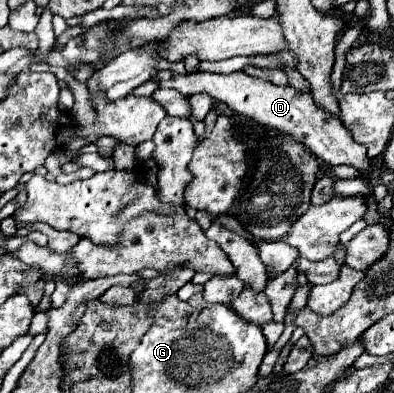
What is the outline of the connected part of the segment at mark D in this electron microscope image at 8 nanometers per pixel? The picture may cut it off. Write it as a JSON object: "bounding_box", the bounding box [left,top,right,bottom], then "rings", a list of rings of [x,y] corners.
{"bounding_box":[159,70,369,170],"rings":[[[171,70],[163,72],[163,80],[159,80],[163,88],[175,88],[185,96],[193,96],[199,92],[207,92],[211,98],[225,102],[235,114],[247,116],[263,126],[275,128],[285,132],[305,144],[319,160],[337,166],[347,164],[357,170],[369,168],[367,148],[353,140],[349,130],[341,124],[341,120],[325,110],[321,110],[311,94],[301,94],[291,86],[275,86],[267,80],[259,80],[247,76],[245,72],[231,72],[231,74],[213,74],[213,72],[195,72],[195,74],[175,74]]]}

